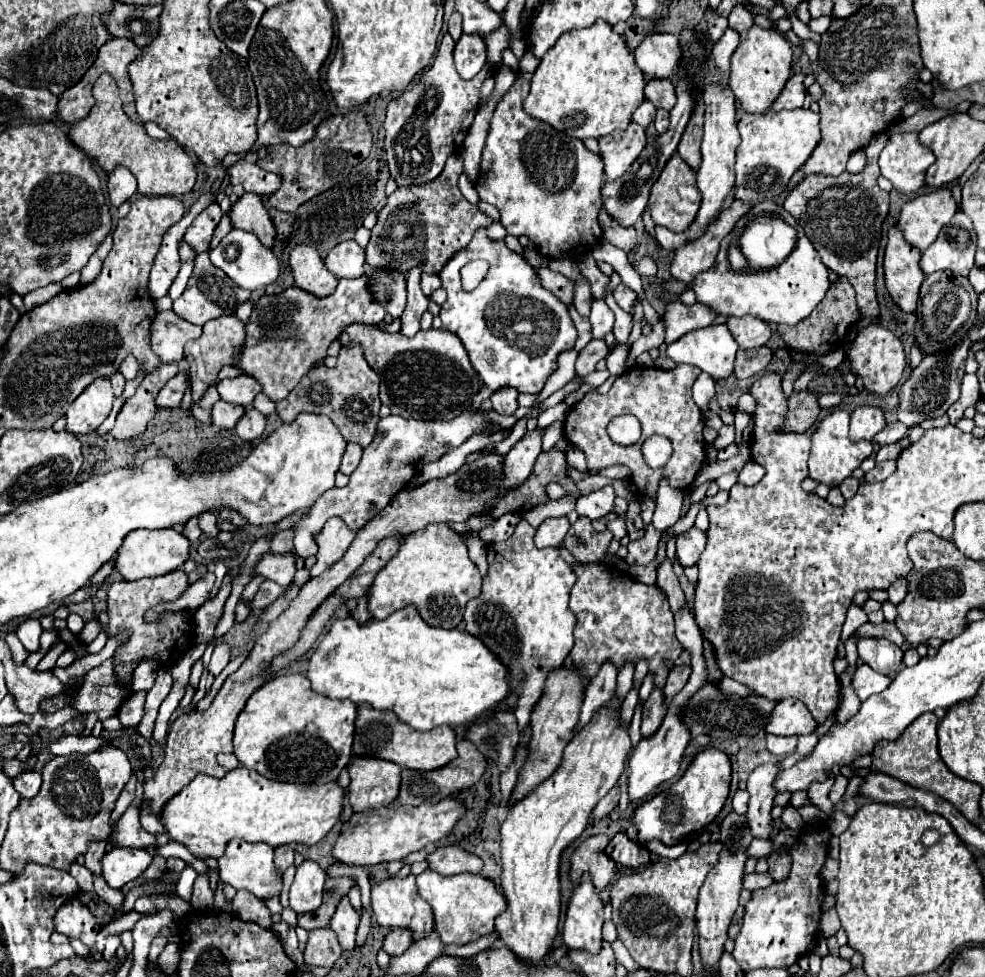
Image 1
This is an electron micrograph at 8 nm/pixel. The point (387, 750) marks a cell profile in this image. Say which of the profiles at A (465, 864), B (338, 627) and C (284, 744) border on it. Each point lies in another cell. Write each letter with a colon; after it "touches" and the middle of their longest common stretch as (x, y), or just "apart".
A: apart
B: touches (404, 721)
C: touches (354, 730)

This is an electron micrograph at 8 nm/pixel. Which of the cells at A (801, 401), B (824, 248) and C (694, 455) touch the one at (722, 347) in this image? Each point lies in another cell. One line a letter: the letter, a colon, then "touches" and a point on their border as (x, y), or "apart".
A: apart
B: apart
C: touches (692, 365)

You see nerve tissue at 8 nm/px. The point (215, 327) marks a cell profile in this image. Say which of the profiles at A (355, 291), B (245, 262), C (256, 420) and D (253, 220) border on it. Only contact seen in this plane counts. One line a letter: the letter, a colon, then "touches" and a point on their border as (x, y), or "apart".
A: touches (244, 343)
B: apart
C: apart
D: apart

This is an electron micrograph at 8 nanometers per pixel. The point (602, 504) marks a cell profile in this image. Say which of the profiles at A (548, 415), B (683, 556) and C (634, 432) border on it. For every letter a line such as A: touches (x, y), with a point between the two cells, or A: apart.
A: apart
B: apart
C: apart

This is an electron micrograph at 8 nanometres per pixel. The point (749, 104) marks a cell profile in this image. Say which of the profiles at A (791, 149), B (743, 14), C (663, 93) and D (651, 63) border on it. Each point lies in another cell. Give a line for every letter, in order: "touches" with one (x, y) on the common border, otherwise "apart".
A: touches (756, 113)
B: touches (747, 28)
C: apart
D: apart

